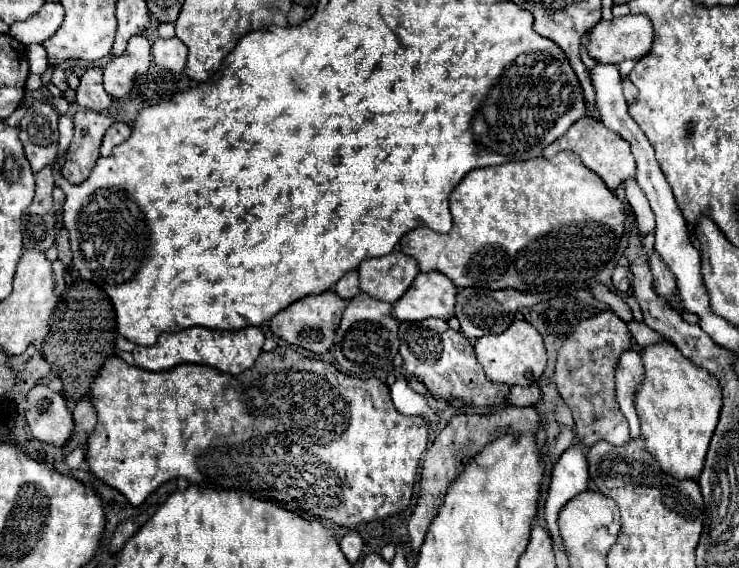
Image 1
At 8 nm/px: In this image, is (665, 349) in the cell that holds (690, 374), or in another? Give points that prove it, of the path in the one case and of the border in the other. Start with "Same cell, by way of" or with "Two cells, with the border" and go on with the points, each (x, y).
Same cell, by way of (688, 369)

